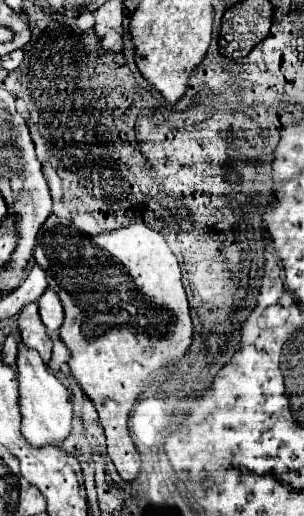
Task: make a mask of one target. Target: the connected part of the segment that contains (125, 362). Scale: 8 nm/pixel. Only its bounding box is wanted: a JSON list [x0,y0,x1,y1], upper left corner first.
[34,215,192,481]

